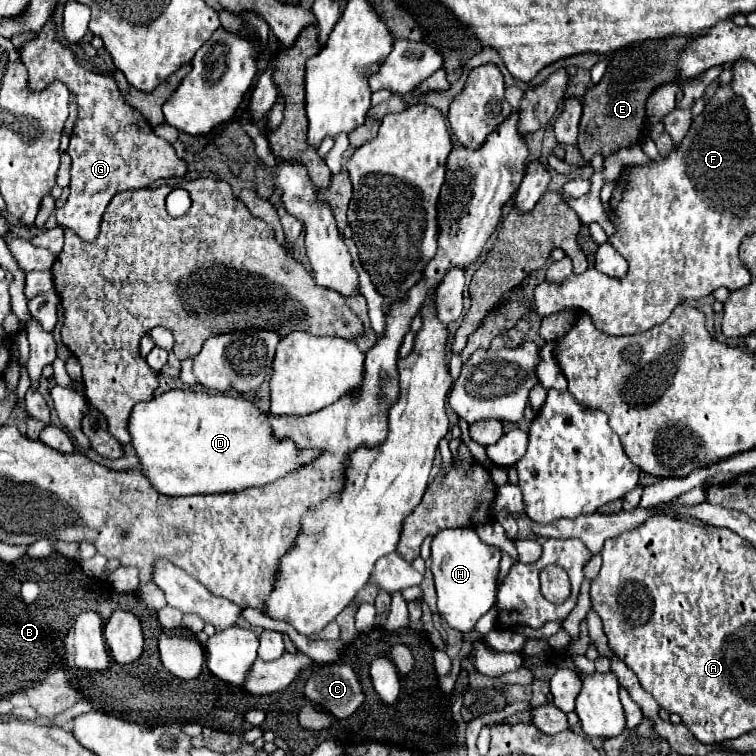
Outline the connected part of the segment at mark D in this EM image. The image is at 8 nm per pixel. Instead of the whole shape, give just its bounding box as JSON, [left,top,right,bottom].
[129,389,323,497]

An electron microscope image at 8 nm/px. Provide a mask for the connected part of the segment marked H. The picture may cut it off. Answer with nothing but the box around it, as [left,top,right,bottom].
[431,527,499,633]

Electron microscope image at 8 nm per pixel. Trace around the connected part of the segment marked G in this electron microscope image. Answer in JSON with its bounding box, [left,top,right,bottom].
[19,17,187,241]

